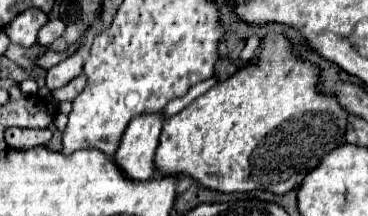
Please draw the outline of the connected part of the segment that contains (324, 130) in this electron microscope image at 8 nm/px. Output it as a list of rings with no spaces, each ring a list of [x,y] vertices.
[[[268,34],[266,38],[262,38],[262,52],[260,52],[258,62],[254,62],[252,66],[242,66],[230,78],[218,82],[206,94],[198,96],[182,112],[168,118],[168,124],[164,124],[164,136],[160,136],[160,152],[156,152],[156,168],[164,174],[188,174],[188,176],[196,178],[200,186],[210,188],[210,190],[218,190],[218,192],[246,192],[246,190],[258,190],[260,188],[260,190],[268,190],[272,194],[286,194],[288,190],[298,188],[302,184],[304,176],[308,176],[308,172],[314,170],[326,154],[330,154],[334,148],[338,148],[346,142],[344,134],[346,134],[346,128],[350,124],[350,112],[340,106],[340,102],[334,94],[320,92],[318,84],[320,84],[320,68],[316,64],[296,56],[292,52],[290,38],[286,38],[284,34],[278,34],[278,36]]]

